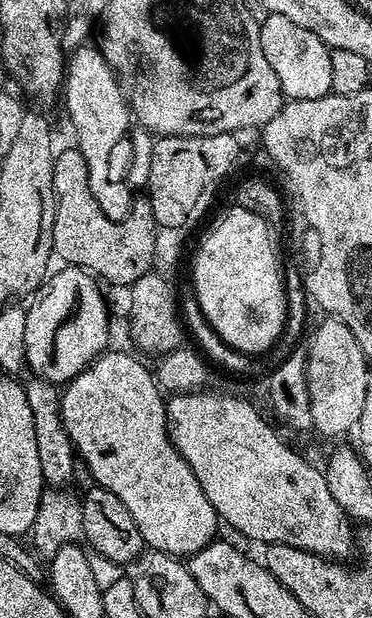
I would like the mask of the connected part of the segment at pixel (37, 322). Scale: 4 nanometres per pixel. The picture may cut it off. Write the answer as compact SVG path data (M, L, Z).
M75 265L58 268L62 269L53 270L29 298L30 305L25 306L24 351L26 369L34 372L35 378L65 383L107 352L110 319L93 273Z

